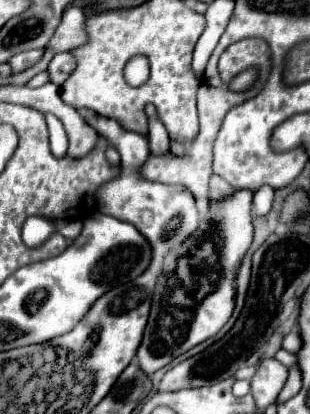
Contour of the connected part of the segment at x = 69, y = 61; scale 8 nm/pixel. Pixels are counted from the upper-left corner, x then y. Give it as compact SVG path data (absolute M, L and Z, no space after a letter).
M56 53L48 65L50 79L56 85L62 85L74 69L76 69L76 57L72 53Z

